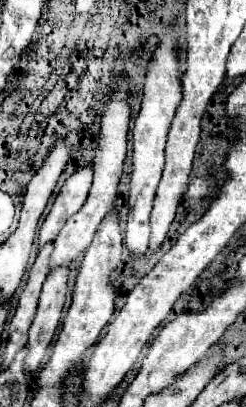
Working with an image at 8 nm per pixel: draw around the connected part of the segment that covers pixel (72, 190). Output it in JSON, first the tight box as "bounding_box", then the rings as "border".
{"bounding_box":[37,167,93,249],"border":[[[83,167],[65,181],[59,195],[55,197],[55,203],[53,203],[49,215],[45,217],[45,221],[39,229],[39,239],[37,239],[39,249],[47,243],[53,243],[57,239],[61,227],[65,225],[65,221],[85,205],[89,187],[91,187],[91,177],[93,177],[91,167]]]}

